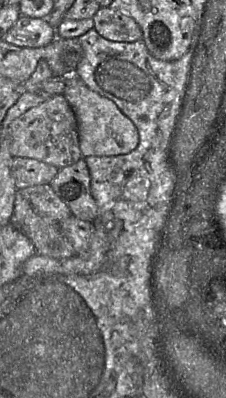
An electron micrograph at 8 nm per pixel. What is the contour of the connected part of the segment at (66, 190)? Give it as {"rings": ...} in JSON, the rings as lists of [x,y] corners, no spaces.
{"rings":[[[83,158],[59,169],[50,185],[75,217],[94,222],[98,215],[98,206],[91,193],[90,171]]]}

